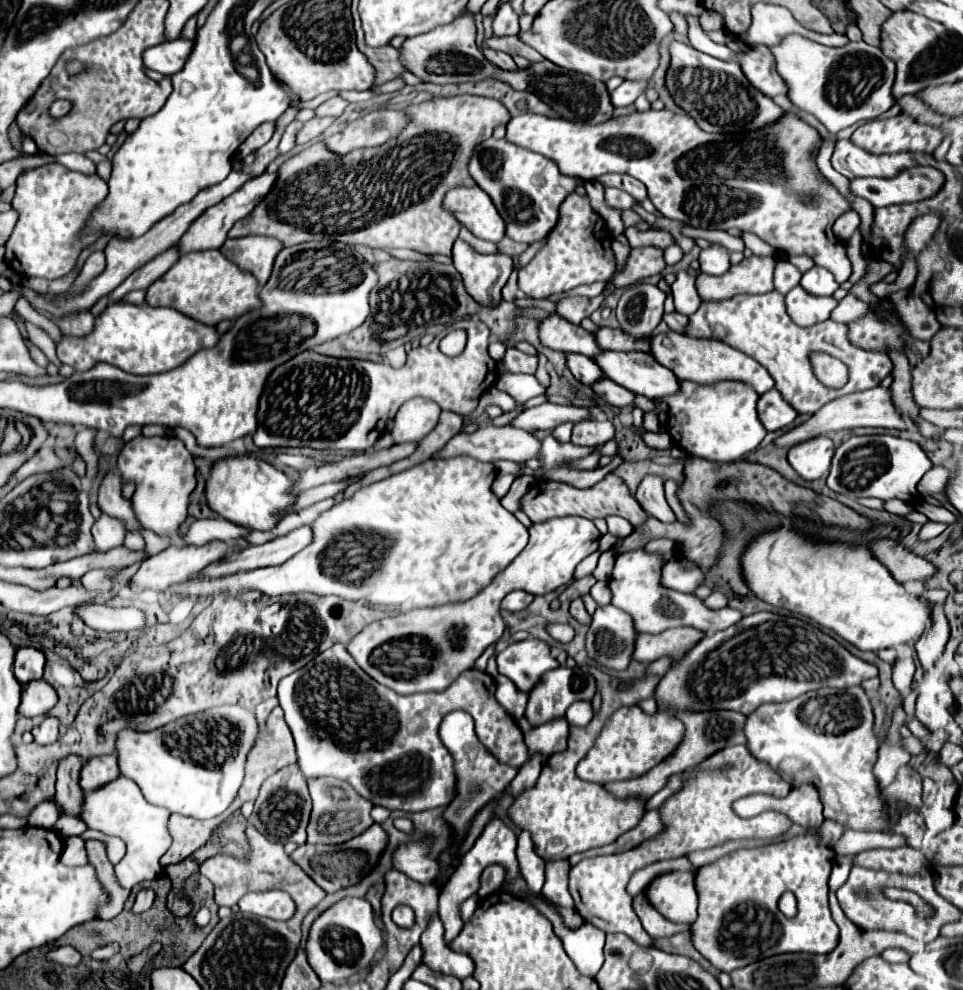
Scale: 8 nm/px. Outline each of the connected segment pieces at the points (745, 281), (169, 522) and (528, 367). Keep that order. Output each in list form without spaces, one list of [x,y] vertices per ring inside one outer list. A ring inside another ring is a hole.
[[[752,255],[732,265],[724,275],[714,277],[700,273],[696,277],[698,295],[704,301],[720,301],[734,297],[736,293],[768,293],[774,289],[774,257]]]
[[[138,435],[124,443],[118,453],[118,471],[122,481],[134,483],[132,509],[138,523],[156,533],[176,535],[178,527],[186,519],[188,495],[196,487],[196,465],[190,451],[174,435],[164,437],[144,437]]]
[[[508,347],[506,355],[502,357],[500,363],[510,373],[536,373],[536,367],[538,367],[538,359],[536,357],[526,355],[526,353],[518,351],[516,347]]]

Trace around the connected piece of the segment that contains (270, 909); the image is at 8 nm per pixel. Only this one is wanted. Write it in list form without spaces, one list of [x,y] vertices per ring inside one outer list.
[[[281,890],[246,893],[238,901],[238,907],[242,913],[252,913],[252,915],[268,917],[276,921],[288,921],[296,911],[291,897]]]

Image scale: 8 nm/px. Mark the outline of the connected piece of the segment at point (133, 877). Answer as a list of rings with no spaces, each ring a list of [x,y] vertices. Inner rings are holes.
[[[118,777],[96,791],[84,793],[82,809],[76,817],[82,819],[88,829],[96,829],[104,835],[120,837],[126,843],[128,847],[126,857],[118,865],[114,865],[116,881],[122,889],[130,889],[132,885],[144,879],[156,879],[162,873],[162,867],[158,861],[168,851],[168,845],[172,843],[166,829],[166,821],[170,813],[162,807],[148,803],[134,781],[126,777]]]

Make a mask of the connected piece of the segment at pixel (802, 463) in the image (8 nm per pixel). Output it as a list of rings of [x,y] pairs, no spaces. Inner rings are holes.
[[[818,435],[794,445],[788,451],[788,461],[802,479],[814,481],[827,478],[832,455],[834,455],[832,439],[828,439],[826,435]]]

